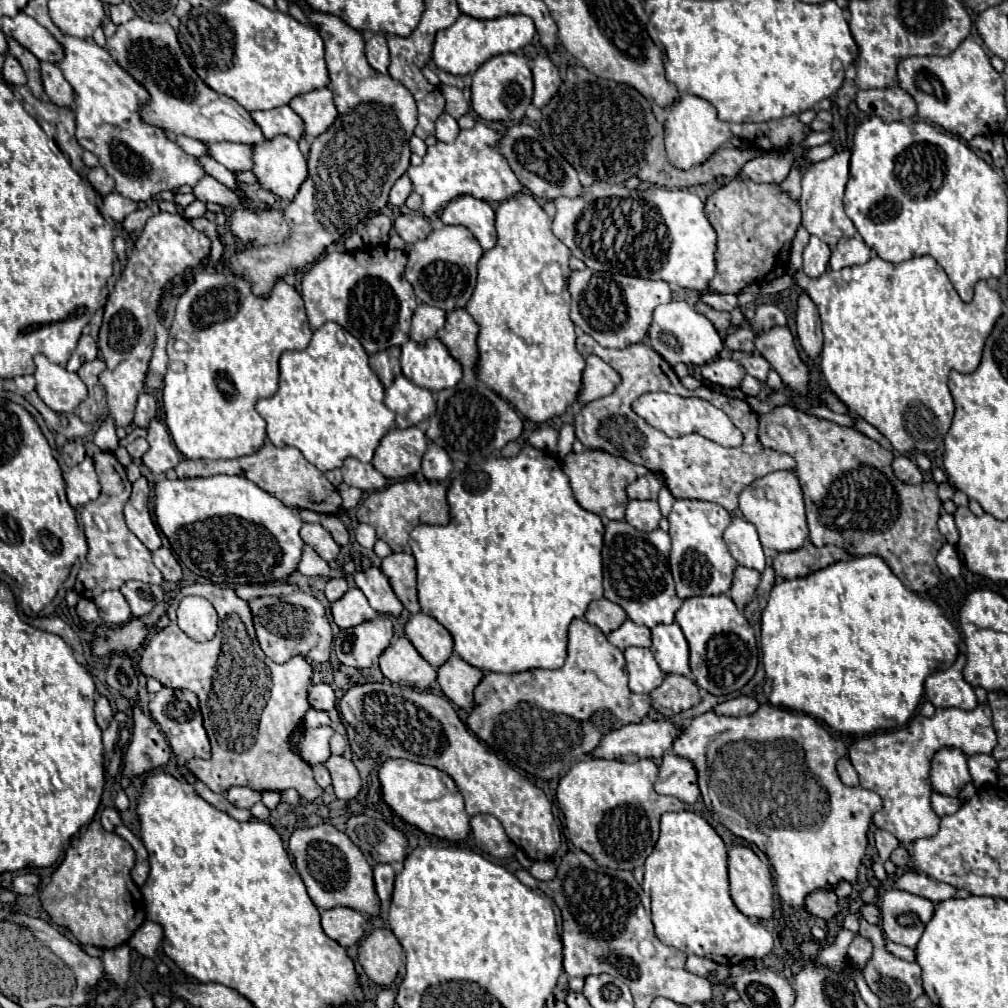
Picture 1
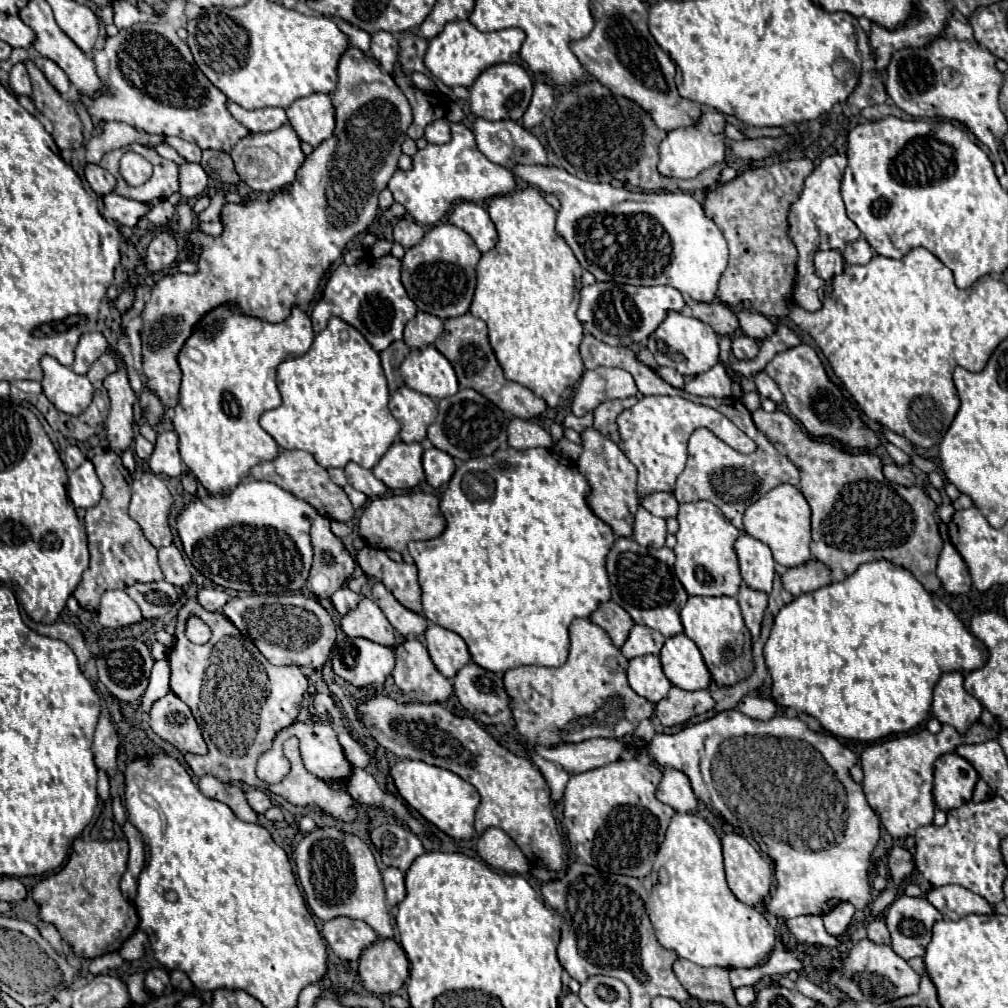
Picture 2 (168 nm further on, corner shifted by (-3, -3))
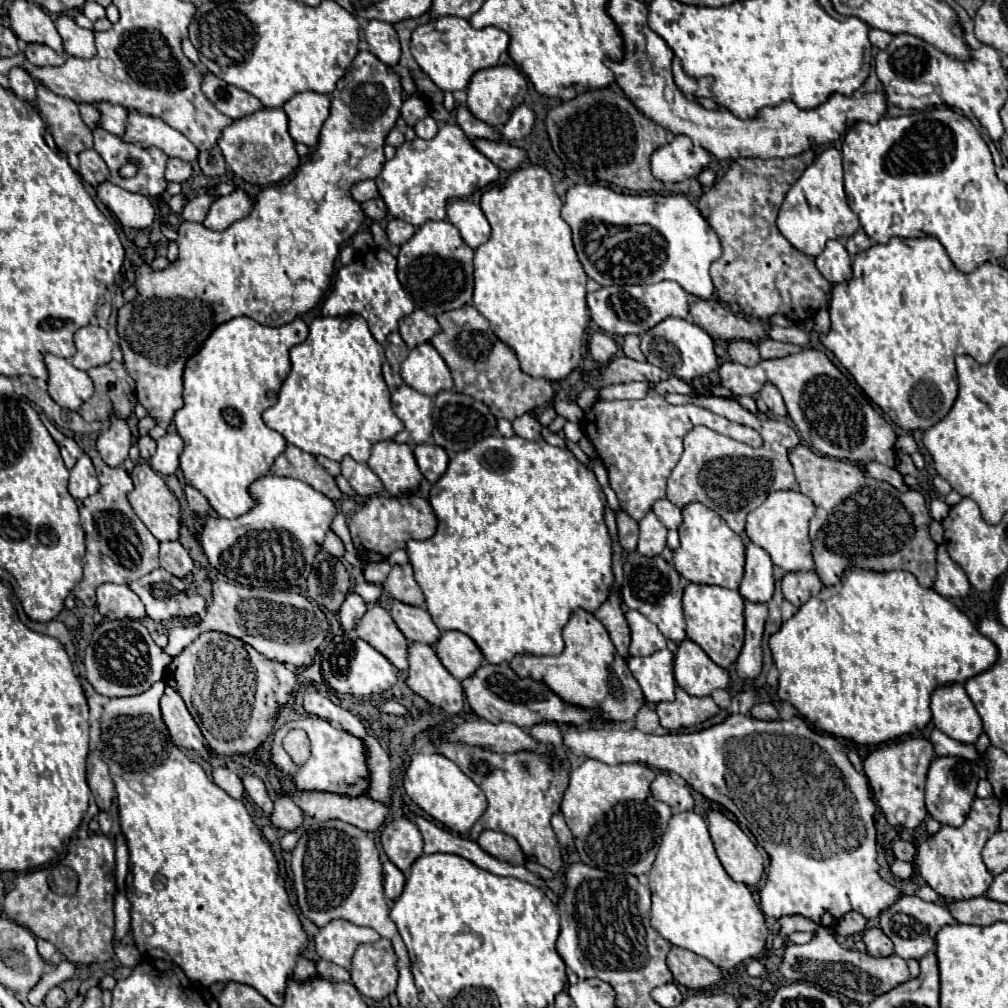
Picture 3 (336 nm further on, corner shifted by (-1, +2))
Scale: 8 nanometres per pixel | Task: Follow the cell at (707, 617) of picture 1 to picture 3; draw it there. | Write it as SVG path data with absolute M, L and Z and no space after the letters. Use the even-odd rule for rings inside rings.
M689 583L683 593L683 615L687 621L687 637L695 641L719 667L735 663L743 649L743 597L739 591L731 591L717 585L695 585Z

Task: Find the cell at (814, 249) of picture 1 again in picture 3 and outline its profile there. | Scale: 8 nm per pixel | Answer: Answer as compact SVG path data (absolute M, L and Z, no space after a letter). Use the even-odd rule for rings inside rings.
M829 241L825 251L815 259L815 265L821 271L821 275L833 285L845 283L845 281L849 281L853 277L851 257L849 257L847 249L839 241Z

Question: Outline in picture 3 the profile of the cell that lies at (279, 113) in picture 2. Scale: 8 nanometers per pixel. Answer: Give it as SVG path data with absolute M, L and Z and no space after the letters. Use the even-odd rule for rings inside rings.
M207 73L203 79L203 91L215 103L215 107L221 113L229 115L231 119L243 119L243 117L253 115L255 111L263 109L263 103L257 97L253 97L233 85L225 85L225 81L217 79L211 73Z

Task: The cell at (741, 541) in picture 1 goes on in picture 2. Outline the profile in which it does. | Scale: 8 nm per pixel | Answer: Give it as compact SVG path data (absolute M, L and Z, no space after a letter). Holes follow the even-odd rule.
M741 534L735 542L735 552L739 556L743 582L749 588L769 594L775 576L775 560L769 546L751 538L749 534Z

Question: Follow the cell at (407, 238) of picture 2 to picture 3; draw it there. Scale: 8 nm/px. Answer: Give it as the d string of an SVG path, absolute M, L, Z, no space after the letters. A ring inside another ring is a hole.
M391 219L387 223L387 237L389 237L391 245L403 245L405 241L409 241L413 237L413 233L415 233L415 227L401 219Z

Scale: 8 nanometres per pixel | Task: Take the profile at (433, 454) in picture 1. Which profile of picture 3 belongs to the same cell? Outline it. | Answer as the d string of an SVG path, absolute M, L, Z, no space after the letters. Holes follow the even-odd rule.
M423 443L423 445L417 445L413 453L415 453L415 459L417 459L417 465L419 465L421 473L425 475L425 479L429 483L435 483L447 471L449 457L447 457L443 447Z

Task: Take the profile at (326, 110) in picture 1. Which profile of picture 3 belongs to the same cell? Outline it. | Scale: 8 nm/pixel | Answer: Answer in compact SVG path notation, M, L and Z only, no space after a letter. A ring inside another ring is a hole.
M315 91L297 93L283 105L283 111L289 117L291 137L315 147L319 141L319 131L329 117L329 97Z

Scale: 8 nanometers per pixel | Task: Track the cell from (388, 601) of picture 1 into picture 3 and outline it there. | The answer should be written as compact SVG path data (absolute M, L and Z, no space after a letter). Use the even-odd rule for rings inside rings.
M393 601L389 613L391 613L395 625L399 627L399 631L409 641L421 641L421 643L433 645L441 635L441 631L435 627L431 615L423 607L413 607L413 605L405 605L401 601Z

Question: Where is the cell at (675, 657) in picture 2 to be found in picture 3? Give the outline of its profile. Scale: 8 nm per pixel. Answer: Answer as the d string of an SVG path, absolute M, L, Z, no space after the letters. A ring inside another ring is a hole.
M683 639L675 649L673 671L677 685L695 697L705 697L729 685L729 673L717 667L707 653L691 639Z

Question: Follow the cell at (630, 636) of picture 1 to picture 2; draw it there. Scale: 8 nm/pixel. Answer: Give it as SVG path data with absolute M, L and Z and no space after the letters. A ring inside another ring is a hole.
M635 624L627 642L623 644L621 652L627 660L635 658L635 656L645 656L645 654L659 654L661 648L665 644L665 636L661 632L655 632L649 626L641 626Z

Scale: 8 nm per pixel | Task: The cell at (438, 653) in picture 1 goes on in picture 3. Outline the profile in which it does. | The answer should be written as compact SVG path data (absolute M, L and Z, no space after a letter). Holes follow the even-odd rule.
M443 631L433 649L443 667L459 681L469 677L483 663L479 647L461 631Z

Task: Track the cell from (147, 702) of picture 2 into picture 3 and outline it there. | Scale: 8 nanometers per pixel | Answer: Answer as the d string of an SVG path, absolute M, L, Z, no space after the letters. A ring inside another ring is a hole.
M157 681L153 683L145 693L135 695L135 697L121 697L121 699L109 699L103 707L103 715L101 715L101 741L103 741L103 759L109 765L115 789L117 789L117 801L119 801L119 817L121 817L121 829L127 837L127 845L129 845L129 865L133 863L133 887L127 889L127 897L131 901L131 927L133 927L133 935L135 935L135 945L137 949L153 959L163 959L163 961L171 961L175 965L179 965L183 969L183 973L201 987L207 987L211 983L229 983L229 981L237 981L237 983L245 983L253 989L257 989L269 1003L281 1007L285 1001L285 987L287 981L293 977L297 959L301 957L301 953L307 949L309 937L299 921L297 911L291 907L289 897L285 887L279 883L279 863L273 855L271 845L265 841L265 837L261 835L261 829L253 823L251 815L247 813L245 805L233 797L229 797L221 787L217 787L207 773L201 769L201 765L193 763L187 755L181 753L181 749L177 749L167 733L167 727L161 719L161 711L159 711L159 699L163 695L165 683ZM149 922L153 925L155 933L151 937L143 937L141 935L141 923Z

